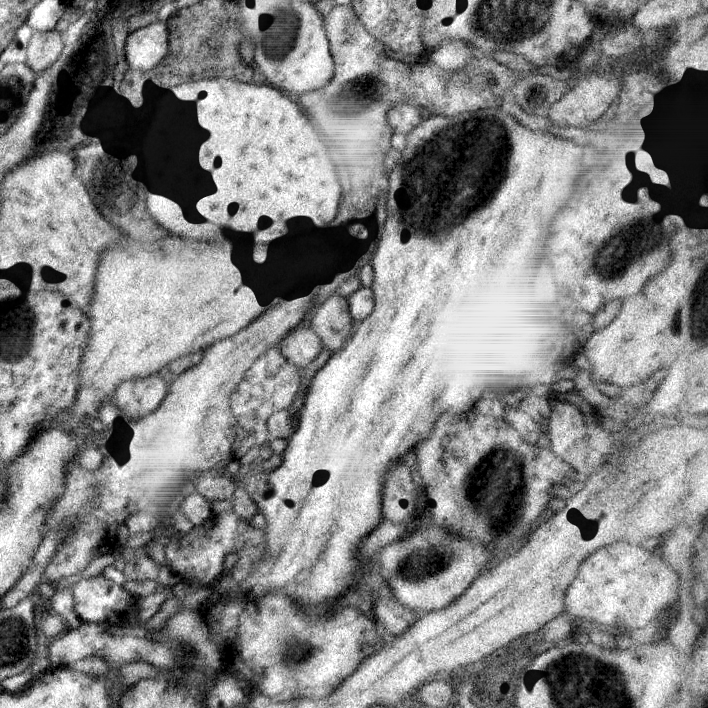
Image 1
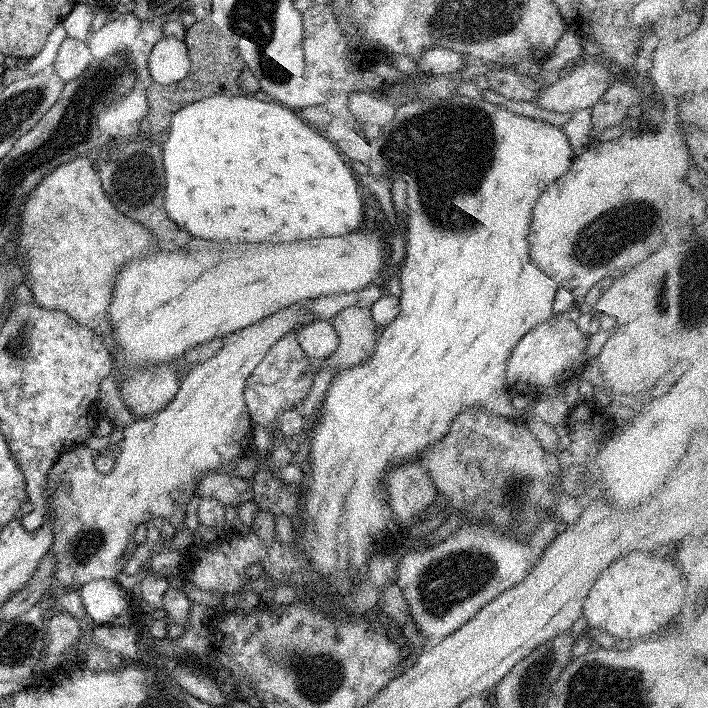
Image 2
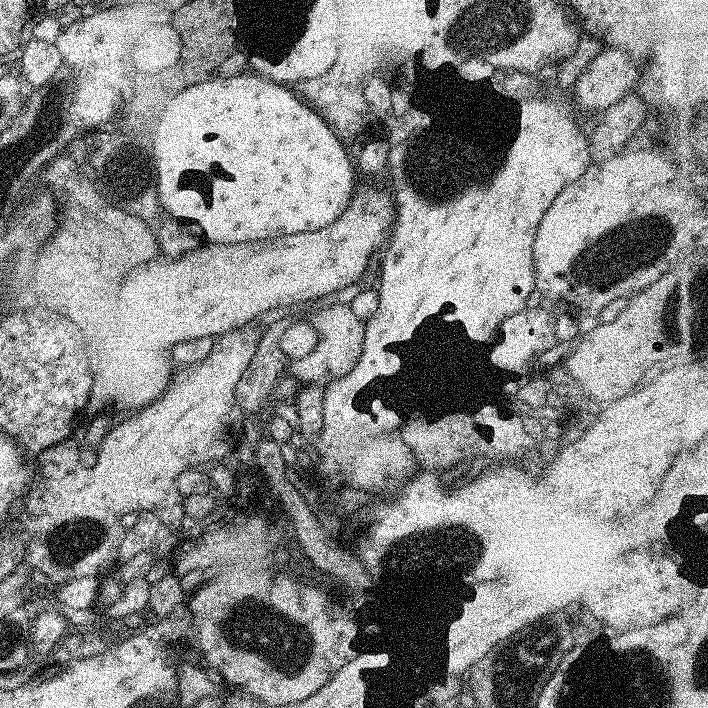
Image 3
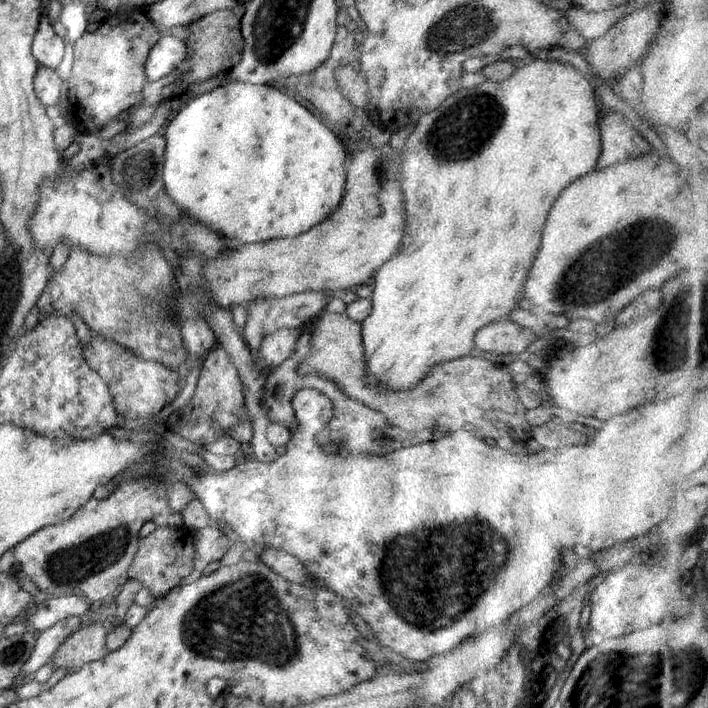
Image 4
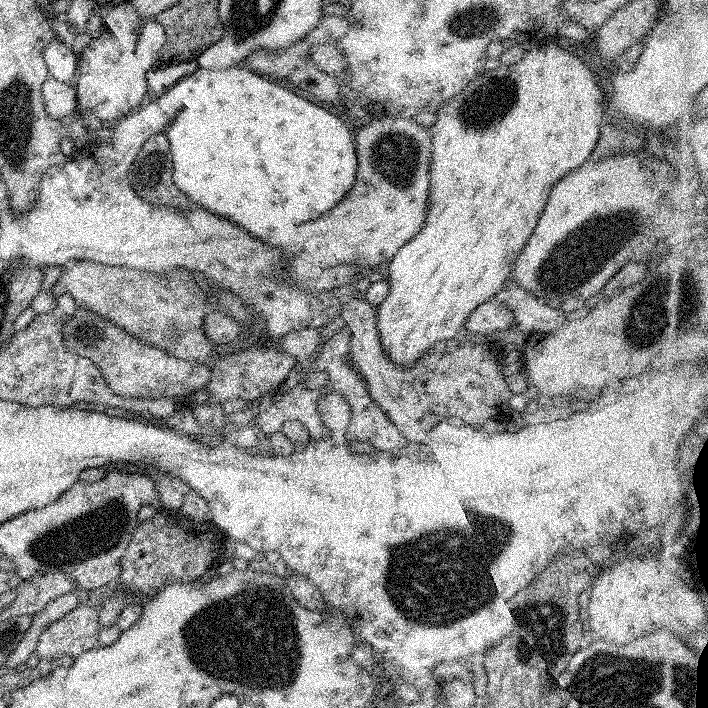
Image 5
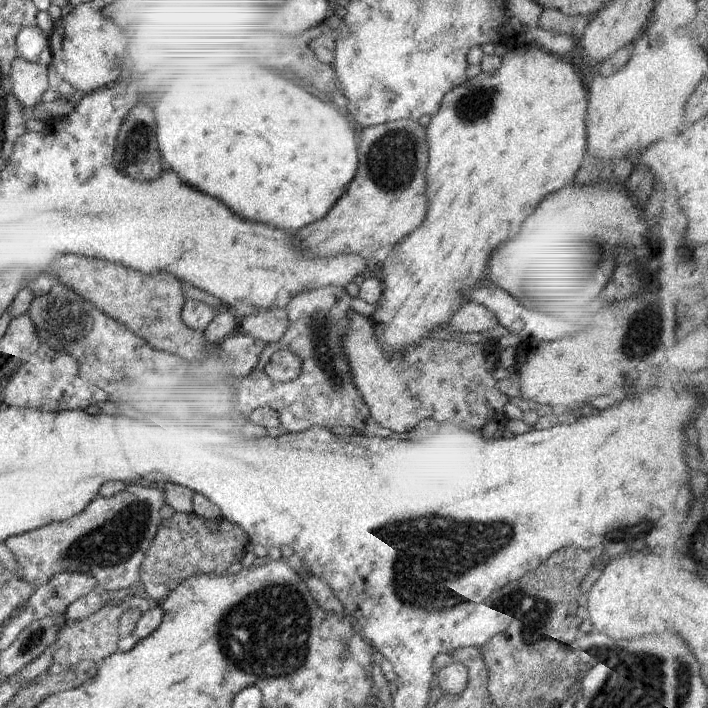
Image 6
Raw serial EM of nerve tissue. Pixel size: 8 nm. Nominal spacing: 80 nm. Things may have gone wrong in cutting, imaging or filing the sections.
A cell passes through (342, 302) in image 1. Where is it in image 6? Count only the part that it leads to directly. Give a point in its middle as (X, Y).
(452, 382)

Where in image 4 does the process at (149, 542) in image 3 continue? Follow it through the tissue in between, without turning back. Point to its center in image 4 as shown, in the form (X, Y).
(164, 558)

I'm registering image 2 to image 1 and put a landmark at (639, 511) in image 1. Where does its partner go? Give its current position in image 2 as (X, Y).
(651, 515)

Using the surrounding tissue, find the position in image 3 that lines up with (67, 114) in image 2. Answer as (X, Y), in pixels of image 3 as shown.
(40, 111)

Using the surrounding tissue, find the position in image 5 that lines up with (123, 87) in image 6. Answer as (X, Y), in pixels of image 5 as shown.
(142, 111)

